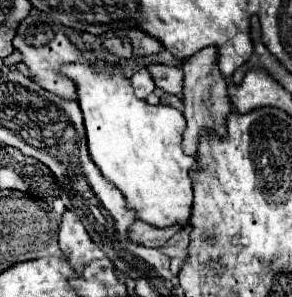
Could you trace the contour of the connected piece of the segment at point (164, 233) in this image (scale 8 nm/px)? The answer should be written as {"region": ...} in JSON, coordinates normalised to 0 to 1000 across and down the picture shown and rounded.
{"region":[[[469,744],[469,751],[455,751],[455,764],[442,764],[442,805],[455,805],[455,818],[483,818],[497,832],[558,832],[579,811],[579,798],[592,798],[606,778],[620,778],[613,758],[538,771],[490,744]]]}

